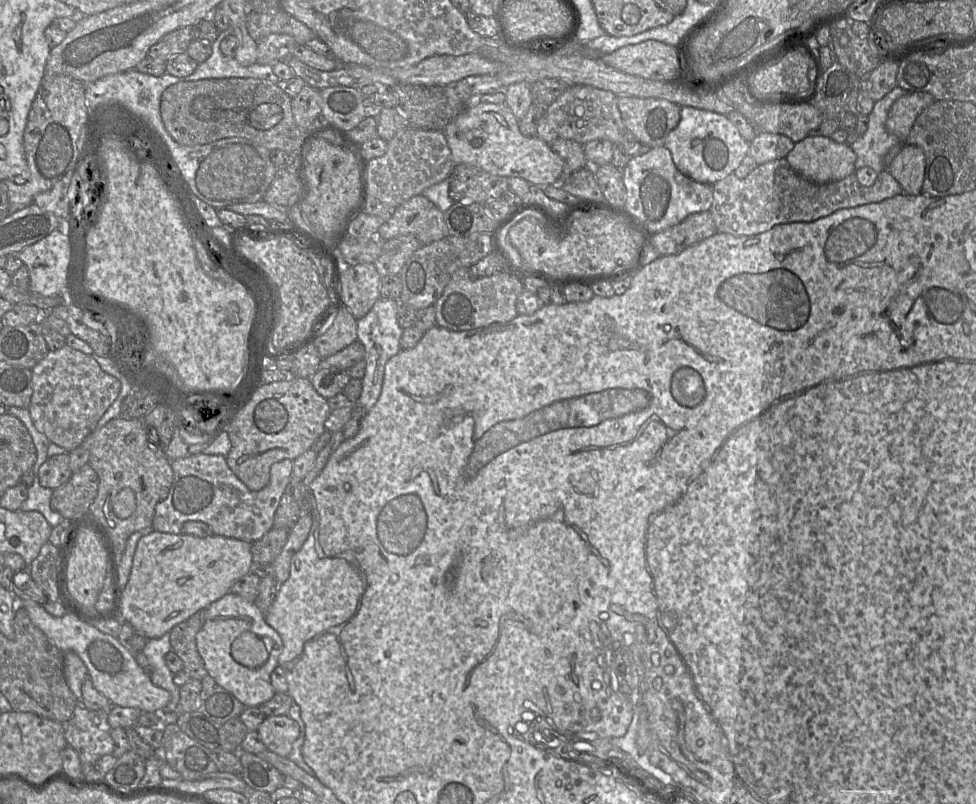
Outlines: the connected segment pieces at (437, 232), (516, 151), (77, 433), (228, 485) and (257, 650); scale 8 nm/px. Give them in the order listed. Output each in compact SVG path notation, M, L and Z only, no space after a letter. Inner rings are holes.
M423 194L415 195L394 209L376 238L386 241L400 235L412 235L421 245L438 241L448 235L444 213Z
M481 101L468 103L466 109L443 130L454 164L472 164L498 176L523 178L530 184L539 187L559 184L563 178L563 160L551 149L550 144L544 142L538 136L526 137L522 135L518 121L506 103L493 104ZM474 139L479 139L478 147L473 145Z
M67 344L53 350L32 368L33 394L29 412L36 429L52 443L72 451L96 429L96 425L121 391L121 383L105 373L90 355Z
M195 454L171 461L173 482L167 498L156 505L152 529L181 534L187 521L206 523L215 535L253 543L274 527L274 516L289 483L293 460L284 459L270 468L269 483L259 491L249 490L231 471L222 455Z
M245 631L238 635L238 639L231 645L233 659L250 669L261 667L268 659L263 640L257 634Z

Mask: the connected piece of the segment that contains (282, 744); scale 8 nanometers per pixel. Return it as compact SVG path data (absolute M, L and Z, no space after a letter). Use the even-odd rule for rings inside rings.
M288 715L267 716L257 730L267 750L287 757L299 737L299 725Z

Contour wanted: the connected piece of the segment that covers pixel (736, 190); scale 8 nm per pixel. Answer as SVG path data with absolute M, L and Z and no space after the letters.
M786 158L760 164L743 179L731 173L722 180L714 183L712 190L713 202L709 211L717 231L739 236L757 235L770 230L778 224L816 221L840 209L879 203L883 200L904 194L901 185L887 170L879 173L875 183L868 188L859 184L855 173L839 181L819 184L797 174L791 168Z

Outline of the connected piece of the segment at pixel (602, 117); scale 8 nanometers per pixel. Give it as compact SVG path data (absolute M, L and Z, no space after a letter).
M590 85L570 86L546 109L546 117L559 137L574 140L582 145L595 139L606 139L620 144L626 128L617 105L617 96L607 90Z

